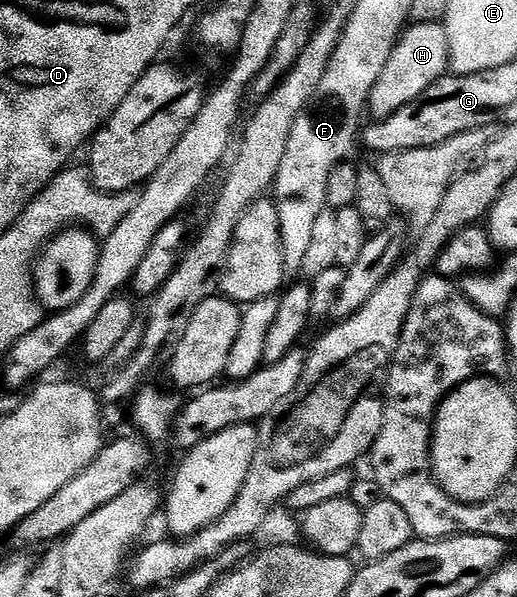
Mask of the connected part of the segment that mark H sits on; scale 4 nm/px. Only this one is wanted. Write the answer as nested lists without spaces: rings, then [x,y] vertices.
[[[430,21],[404,28],[399,42],[395,44],[395,50],[385,63],[385,71],[381,71],[381,79],[377,79],[371,92],[370,116],[382,119],[401,111],[405,103],[413,103],[413,99],[420,97],[434,81],[444,76],[448,69],[447,30],[442,24]]]

